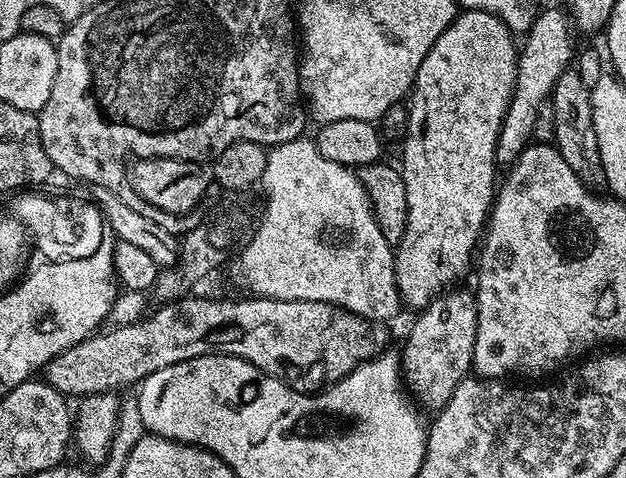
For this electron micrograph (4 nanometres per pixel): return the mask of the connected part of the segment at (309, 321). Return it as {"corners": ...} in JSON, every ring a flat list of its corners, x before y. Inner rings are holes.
{"corners":[[182,297,168,301,154,314,146,313,136,322,106,329,106,334,94,332,50,360,43,371,44,381,70,399,80,400,86,394,107,394,121,392,124,386,136,387,147,376,157,374,159,368,167,368,171,364,195,360,204,354,230,354,255,364,255,368,275,376,300,394,315,394,326,386,343,380,343,376,350,374,358,362,368,362,369,359,386,353,388,346,385,345,389,342,389,334,382,323,375,322,372,318,360,318,350,310,332,306,330,302,241,297,245,298,238,302,224,302,221,298]]}

